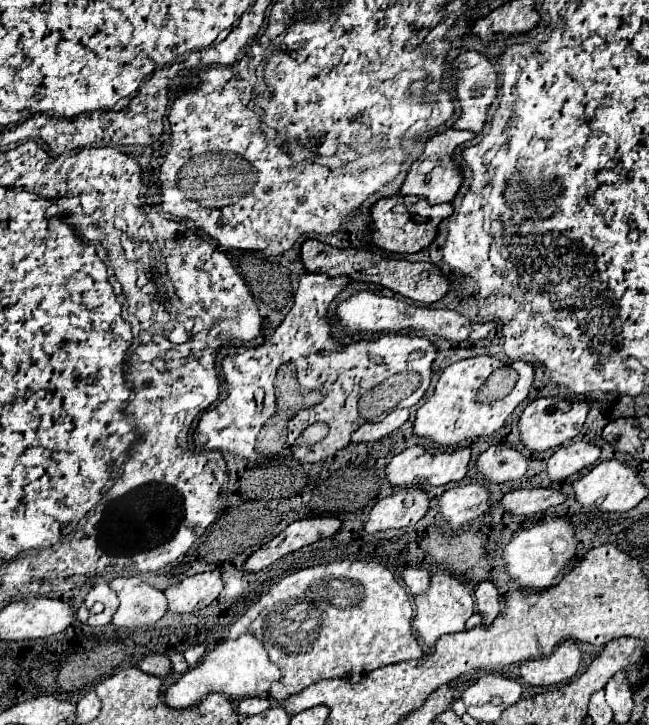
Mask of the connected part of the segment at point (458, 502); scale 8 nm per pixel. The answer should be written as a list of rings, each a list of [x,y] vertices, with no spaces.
[[[484,483],[452,487],[438,497],[438,511],[452,529],[474,521],[486,509],[488,509],[488,491]]]

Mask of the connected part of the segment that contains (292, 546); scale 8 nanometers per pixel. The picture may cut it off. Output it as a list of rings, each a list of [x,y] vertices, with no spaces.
[[[312,517],[312,519],[300,519],[290,523],[282,533],[278,533],[272,541],[262,545],[258,551],[254,551],[246,561],[244,561],[244,571],[254,573],[276,559],[302,549],[306,545],[312,545],[324,537],[334,535],[340,529],[340,519],[336,517]]]

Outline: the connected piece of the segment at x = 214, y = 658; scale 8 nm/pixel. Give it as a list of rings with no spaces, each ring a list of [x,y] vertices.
[[[242,635],[238,639],[228,639],[214,647],[194,669],[184,673],[168,691],[166,703],[176,709],[186,709],[198,705],[210,693],[224,693],[230,699],[240,697],[266,697],[272,683],[278,681],[280,671],[268,659],[264,645],[254,635]]]

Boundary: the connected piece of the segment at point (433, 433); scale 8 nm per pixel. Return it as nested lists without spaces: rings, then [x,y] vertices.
[[[488,355],[464,359],[464,361],[458,361],[450,367],[446,367],[444,373],[440,375],[438,383],[436,383],[434,393],[416,411],[414,435],[420,437],[420,439],[428,439],[434,445],[462,445],[462,443],[470,443],[470,441],[476,441],[478,437],[486,437],[486,435],[492,435],[494,431],[498,431],[504,425],[504,421],[508,419],[508,415],[516,409],[516,405],[526,399],[526,395],[532,387],[534,369],[532,369],[532,365],[528,365],[524,361],[514,361],[512,367],[518,371],[520,377],[518,377],[518,383],[512,389],[512,393],[506,395],[504,399],[496,401],[496,403],[488,403],[488,405],[478,403],[476,391],[478,391],[480,383],[496,367],[500,367],[500,363],[492,357],[488,357]]]

